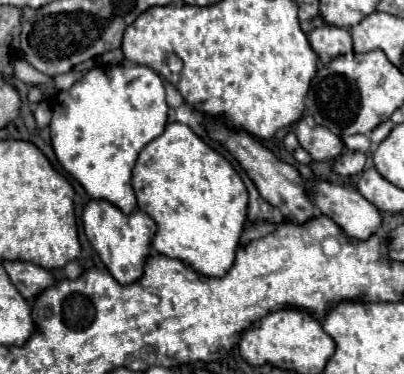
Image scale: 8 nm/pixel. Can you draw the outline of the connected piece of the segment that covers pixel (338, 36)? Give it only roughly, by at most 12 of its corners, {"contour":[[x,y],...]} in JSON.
{"contour":[[324,24],[308,40],[324,64],[352,52],[346,28]]}

